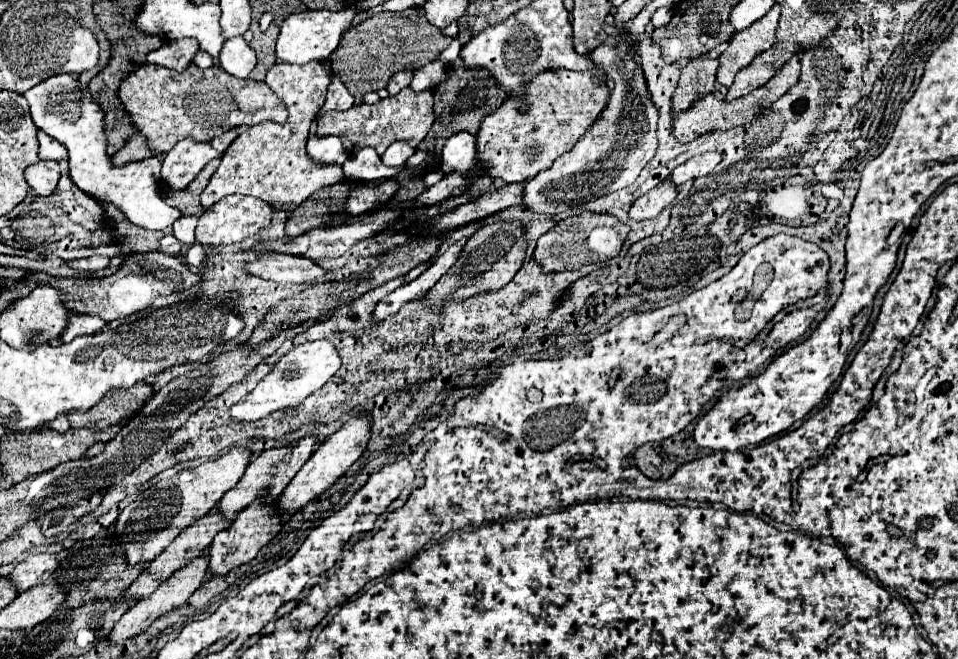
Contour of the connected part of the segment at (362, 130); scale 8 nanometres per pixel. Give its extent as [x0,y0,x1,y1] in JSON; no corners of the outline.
[317,87,433,155]

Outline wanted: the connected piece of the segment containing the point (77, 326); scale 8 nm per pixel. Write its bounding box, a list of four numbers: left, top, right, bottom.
[63,313,107,343]

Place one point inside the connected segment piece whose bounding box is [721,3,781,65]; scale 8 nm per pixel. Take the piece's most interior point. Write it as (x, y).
(756, 38)

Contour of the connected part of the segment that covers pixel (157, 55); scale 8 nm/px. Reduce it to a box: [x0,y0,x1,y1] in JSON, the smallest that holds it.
[147,39,199,71]

